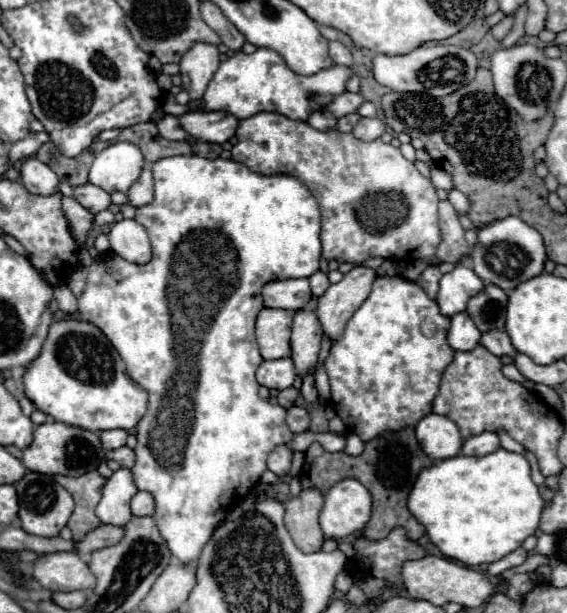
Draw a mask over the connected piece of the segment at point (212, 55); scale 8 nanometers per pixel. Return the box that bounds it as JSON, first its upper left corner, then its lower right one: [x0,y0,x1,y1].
[179,42,219,100]

